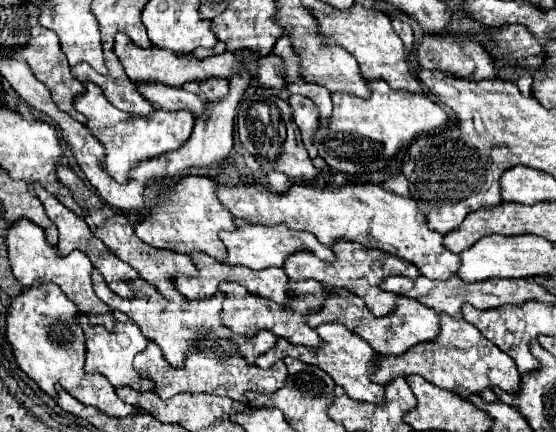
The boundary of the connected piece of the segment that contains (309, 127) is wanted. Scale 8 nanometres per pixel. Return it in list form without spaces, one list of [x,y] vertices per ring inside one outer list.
[[[291,94],[289,96],[289,104],[291,104],[291,110],[293,110],[293,118],[301,130],[301,138],[303,138],[303,144],[309,152],[311,158],[317,158],[317,148],[315,148],[315,130],[317,130],[317,108],[311,100],[299,96],[299,94]]]

